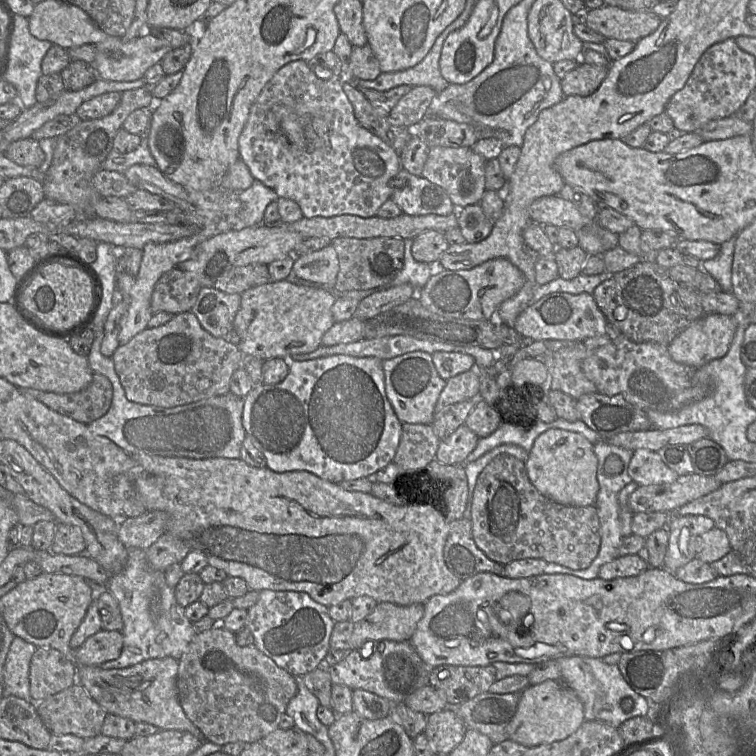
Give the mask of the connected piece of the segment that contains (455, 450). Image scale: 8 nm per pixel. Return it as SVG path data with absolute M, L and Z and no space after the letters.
M463 424L449 437L440 441L436 459L446 465L462 464L476 448L478 440L479 437Z

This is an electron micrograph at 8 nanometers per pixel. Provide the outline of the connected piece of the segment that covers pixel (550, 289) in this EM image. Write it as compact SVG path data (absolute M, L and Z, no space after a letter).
M603 272L596 275L579 274L577 277L571 280L565 280L561 277L557 277L555 280L536 286L531 298L531 304L539 301L541 298L548 294L556 292L564 292L569 294L589 293L592 294L595 288L603 281L608 279L612 274Z

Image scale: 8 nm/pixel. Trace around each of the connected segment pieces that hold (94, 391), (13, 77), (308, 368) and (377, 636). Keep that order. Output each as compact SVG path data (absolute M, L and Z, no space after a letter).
M99 373L93 374L86 388L74 393L58 394L32 388L21 390L50 409L86 425L104 416L113 400L111 381Z
M15 15L14 20L8 69L2 78L14 85L16 101L25 109L38 102L35 93L42 75L41 63L52 43L39 40L30 33L28 18Z
M331 355L307 361L290 360L286 378L273 385L254 385L244 398L243 427L265 456L266 467L277 473L306 471L339 484L367 478L394 460L402 435L402 422L387 398L383 360L376 357Z
M378 603L373 612L355 623L351 649L359 649L367 641L409 641L424 614L424 604L400 606Z

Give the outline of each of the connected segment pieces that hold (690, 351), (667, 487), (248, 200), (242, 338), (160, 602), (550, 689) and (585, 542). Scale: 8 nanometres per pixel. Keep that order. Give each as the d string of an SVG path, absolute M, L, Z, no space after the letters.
M705 314L673 339L668 346L669 355L675 362L701 368L727 354L736 328L734 316Z
M695 472L682 475L673 483L638 486L629 496L633 513L673 513L679 507L716 490L722 484L715 476Z
M254 179L252 185L239 193L242 207L236 216L225 216L227 230L240 230L263 223L264 211L269 203L279 198L277 193Z
M287 279L271 281L244 291L241 293L240 308L234 319L234 330L239 336L239 349L244 355L256 356L263 360L288 359L313 352L321 346L322 337L335 323L332 307L336 299L336 296L324 287L299 285Z
M128 548L125 568L118 574L109 577L107 589L119 603L123 618L123 647L120 656L115 660L102 663L103 669L126 668L147 659L173 657L180 659L188 644L195 636L193 623L186 617L185 608L176 600L175 591L165 578L165 572L153 569L146 558L146 551L140 548Z
M546 680L529 685L519 697L516 712L508 725L508 738L526 747L561 741L585 721L584 707L576 693L562 680Z
M509 454L496 456L479 474L473 492L470 521L477 547L488 558L502 565L519 559L540 558L547 563L583 570L596 558L600 547L600 522L595 505L567 506L546 498L531 483L525 463Z

